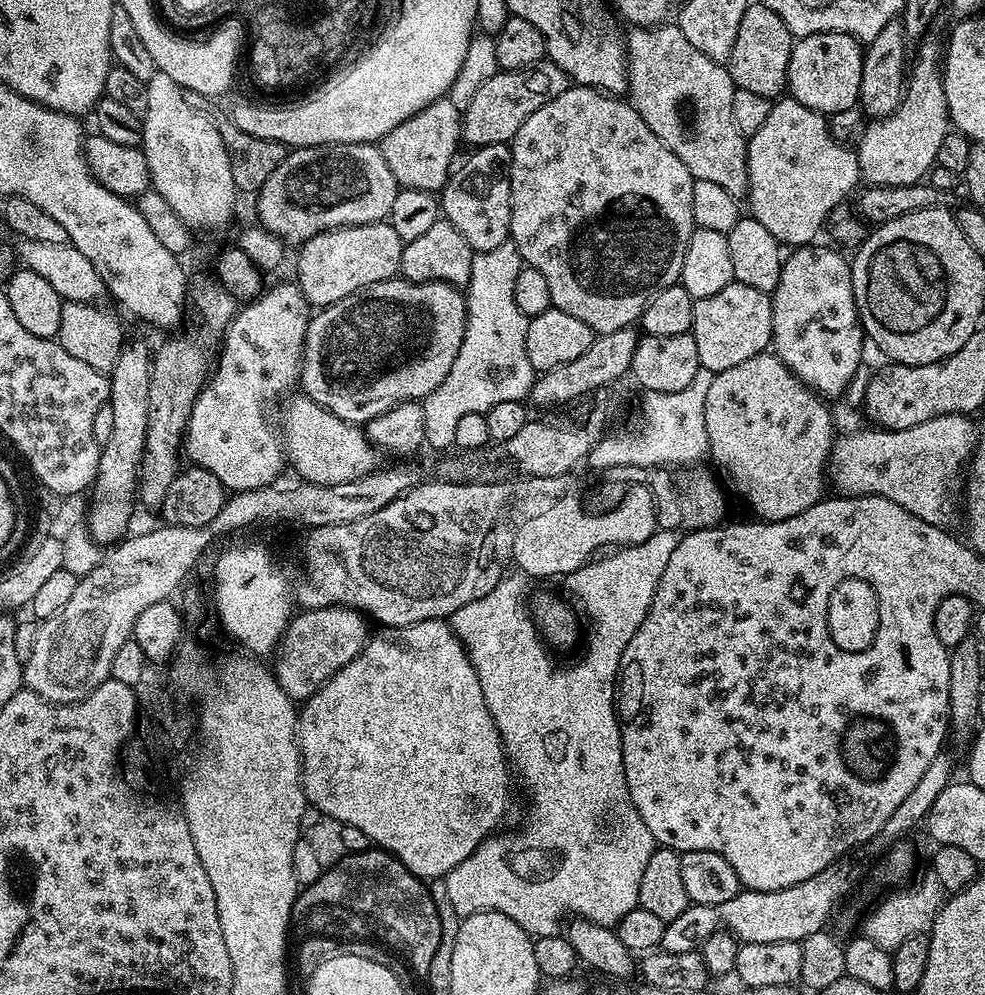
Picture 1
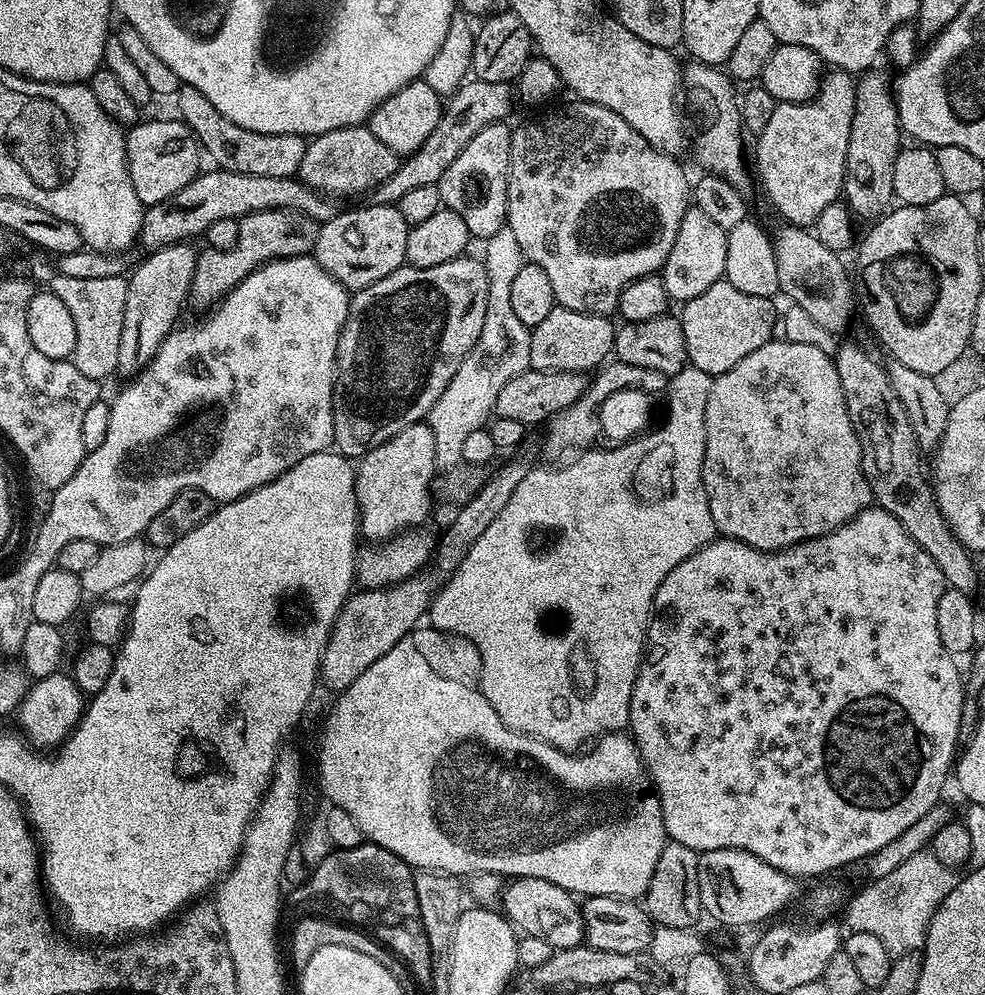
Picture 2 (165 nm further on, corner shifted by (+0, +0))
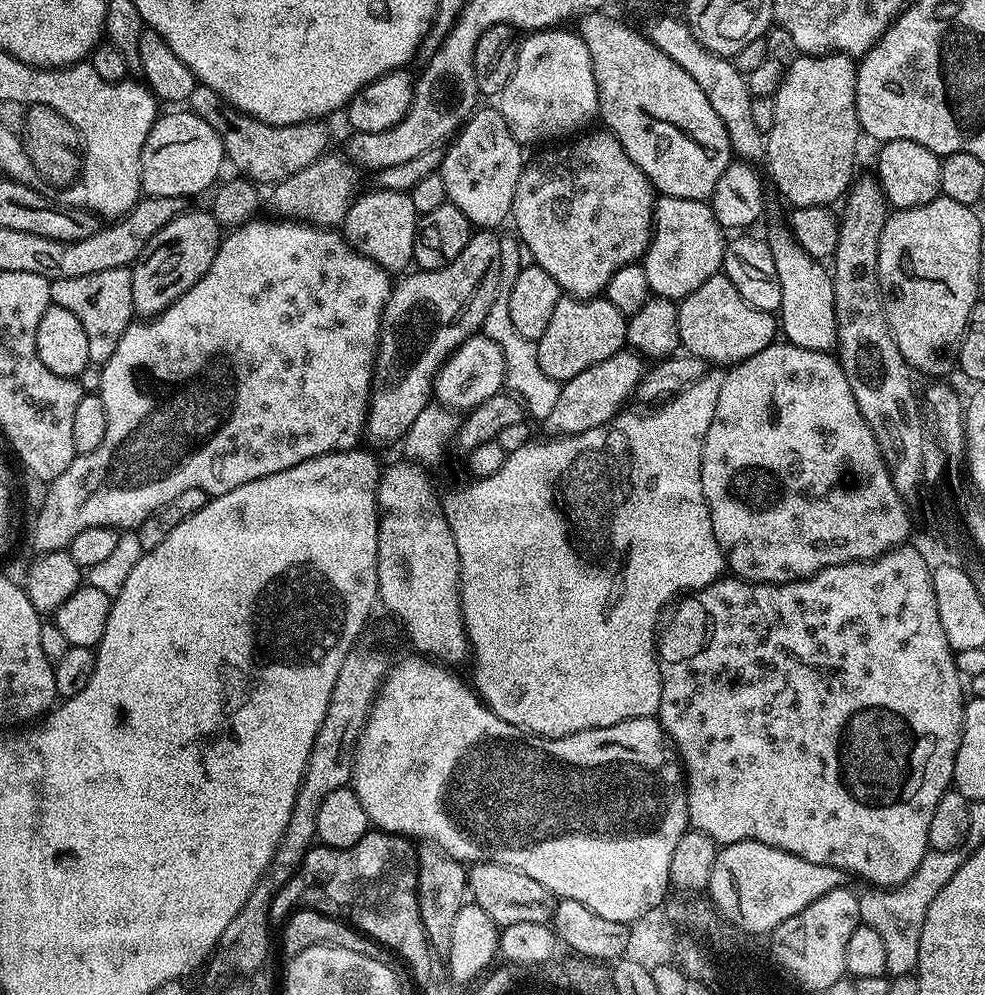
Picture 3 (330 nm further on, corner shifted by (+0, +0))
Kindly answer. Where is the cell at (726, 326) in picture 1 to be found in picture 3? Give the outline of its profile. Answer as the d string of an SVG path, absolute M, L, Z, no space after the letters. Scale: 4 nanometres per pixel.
M723 274L706 278L694 294L678 304L678 334L683 351L702 358L712 366L740 364L746 358L766 350L778 336L778 320L773 313L758 310L734 290L734 282Z

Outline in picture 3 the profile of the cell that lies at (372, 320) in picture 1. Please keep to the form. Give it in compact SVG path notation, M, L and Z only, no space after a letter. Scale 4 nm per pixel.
M476 230L468 239L466 250L462 250L454 262L442 266L442 270L412 270L400 278L405 280L395 281L392 293L384 302L384 312L380 315L380 339L376 342L372 386L368 390L362 431L366 440L372 444L403 441L410 426L414 426L414 418L418 418L418 414L422 414L424 407L433 399L436 376L442 365L458 346L462 346L462 342L483 329L486 314L490 314L490 306L496 300L496 291L500 289L501 266L500 236L492 230Z

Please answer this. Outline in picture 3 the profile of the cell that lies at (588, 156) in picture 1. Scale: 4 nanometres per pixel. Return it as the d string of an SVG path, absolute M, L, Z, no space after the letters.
M599 130L600 132L592 131L585 131L583 134L561 143L564 144L561 148L545 147L543 150L540 150L545 150L545 152L538 153L533 160L531 157L525 163L522 174L518 178L518 186L514 190L514 202L512 203L512 214L510 217L511 223L516 223L515 235L526 249L527 255L529 252L536 259L533 260L535 267L546 270L546 274L550 274L550 278L554 278L554 282L558 282L561 293L574 296L578 300L590 300L599 297L603 293L604 287L610 282L610 278L614 278L614 274L618 270L622 270L622 266L637 263L644 253L648 251L648 244L652 241L654 209L658 199L652 184L646 178L646 174L642 174L642 170L628 157L626 150L622 150L622 146L615 134L607 130Z

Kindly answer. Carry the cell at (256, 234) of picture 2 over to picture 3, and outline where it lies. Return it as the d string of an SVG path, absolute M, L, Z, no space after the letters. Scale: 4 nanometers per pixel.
M328 154L300 170L298 174L291 175L280 181L271 189L271 196L266 200L272 213L282 220L290 222L308 223L313 227L331 229L341 225L348 207L352 201L352 180L346 168L347 163L333 154Z

